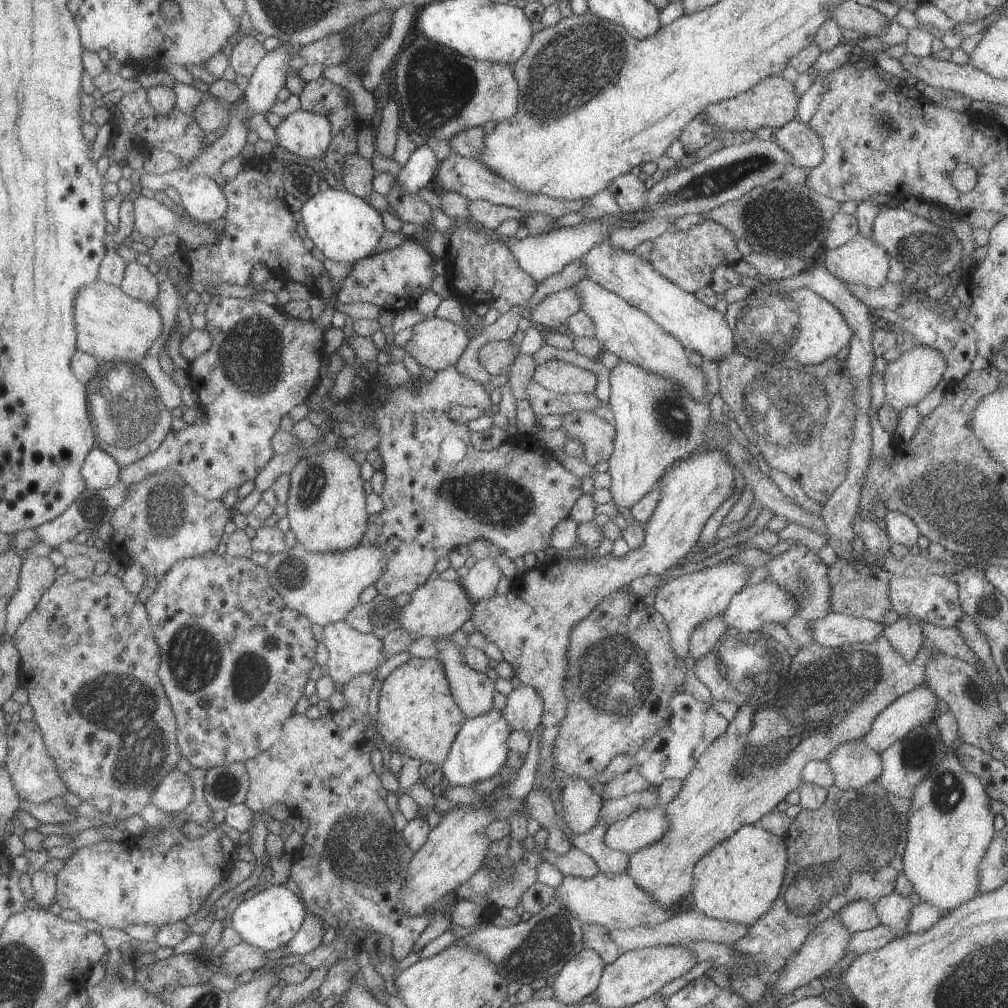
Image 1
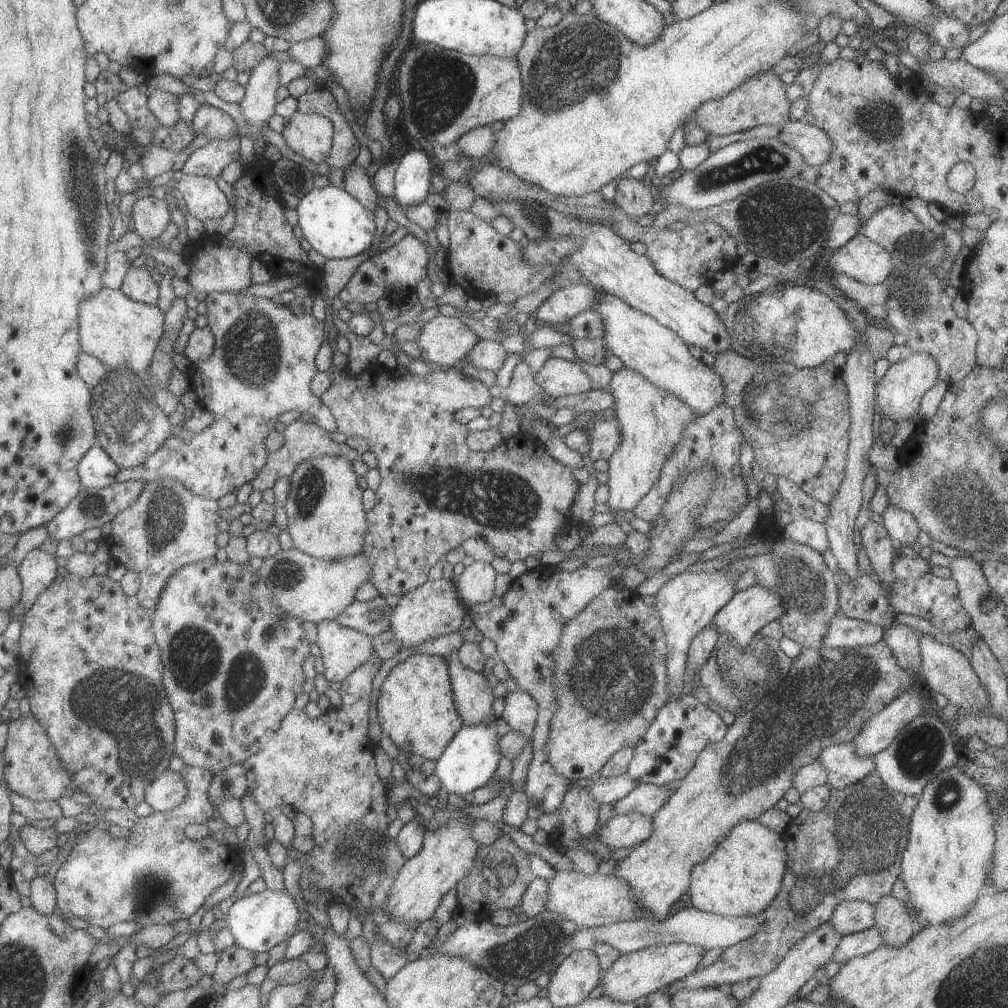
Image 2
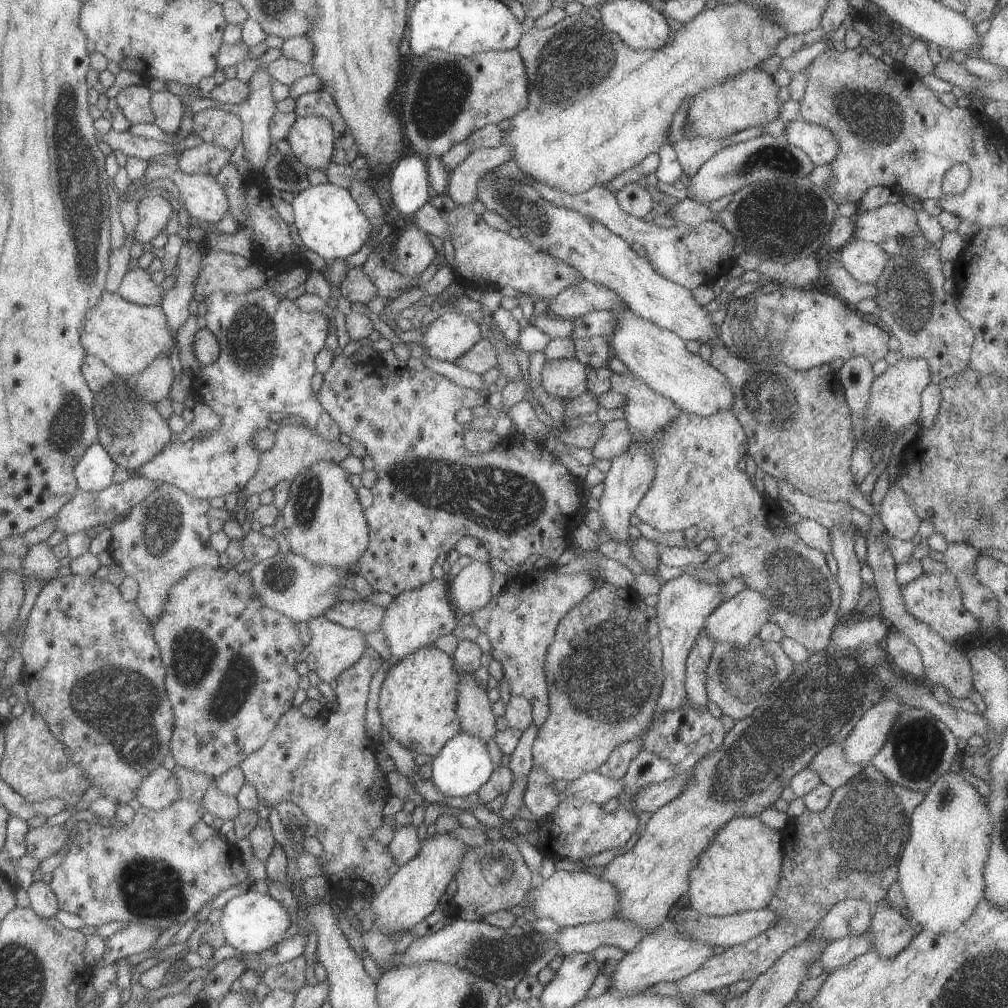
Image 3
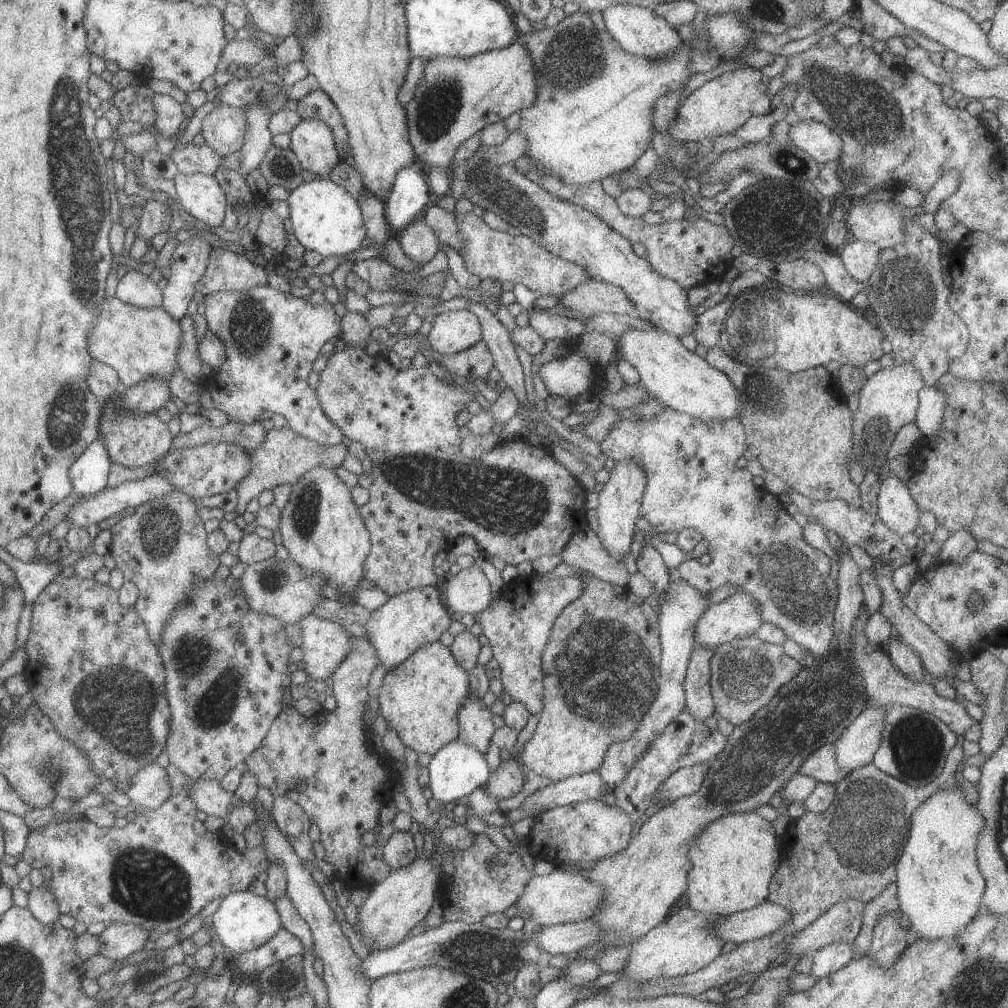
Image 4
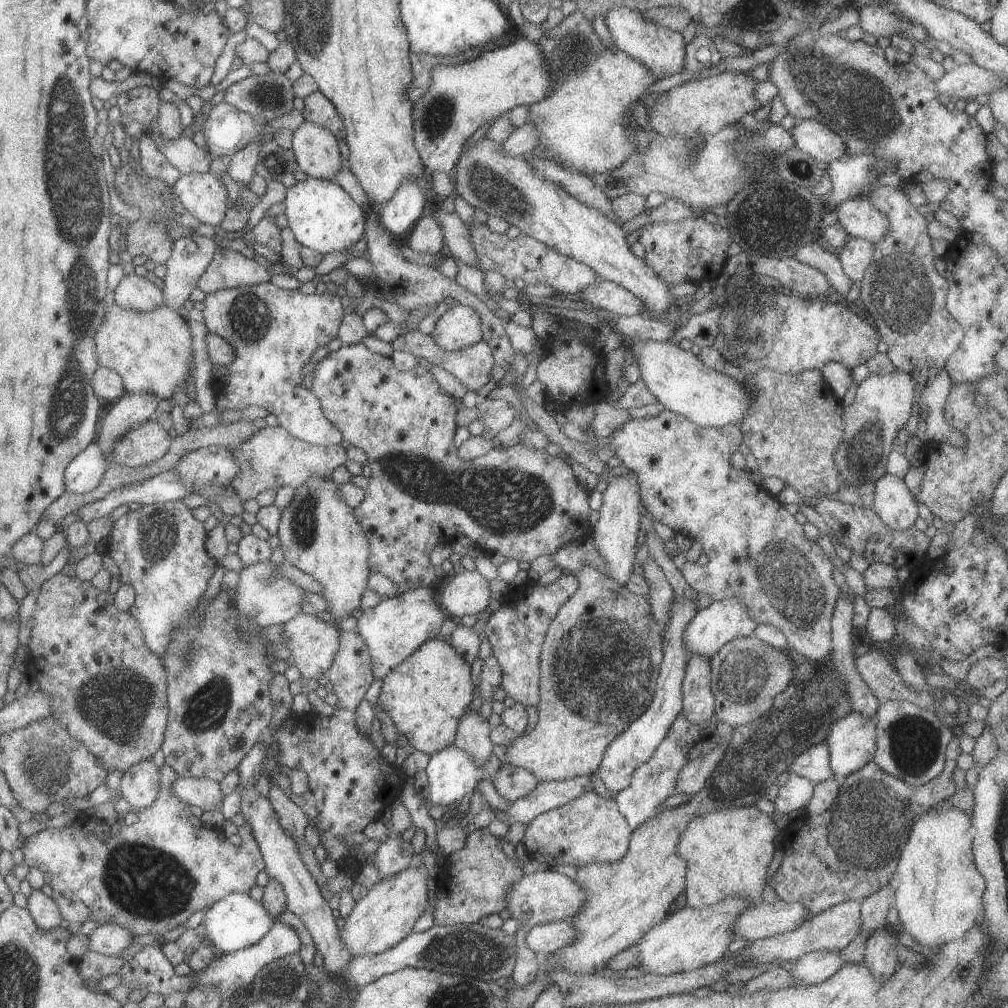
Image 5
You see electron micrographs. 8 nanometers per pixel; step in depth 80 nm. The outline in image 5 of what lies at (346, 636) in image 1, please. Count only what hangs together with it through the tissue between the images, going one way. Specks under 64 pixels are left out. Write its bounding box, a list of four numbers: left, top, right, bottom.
[283,612,339,682]

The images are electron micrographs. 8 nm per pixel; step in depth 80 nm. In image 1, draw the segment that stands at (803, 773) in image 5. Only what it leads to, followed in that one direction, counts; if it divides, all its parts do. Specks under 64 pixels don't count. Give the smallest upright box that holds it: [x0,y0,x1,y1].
[827,741,883,790]

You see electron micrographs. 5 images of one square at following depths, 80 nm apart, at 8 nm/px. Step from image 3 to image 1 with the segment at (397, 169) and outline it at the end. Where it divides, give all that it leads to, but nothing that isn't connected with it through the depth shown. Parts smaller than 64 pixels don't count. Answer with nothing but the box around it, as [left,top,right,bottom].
[396,144,439,194]

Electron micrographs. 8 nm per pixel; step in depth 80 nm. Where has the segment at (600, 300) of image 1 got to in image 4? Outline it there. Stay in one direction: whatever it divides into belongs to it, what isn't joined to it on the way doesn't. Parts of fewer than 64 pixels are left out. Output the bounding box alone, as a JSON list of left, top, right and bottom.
[616,329,741,422]

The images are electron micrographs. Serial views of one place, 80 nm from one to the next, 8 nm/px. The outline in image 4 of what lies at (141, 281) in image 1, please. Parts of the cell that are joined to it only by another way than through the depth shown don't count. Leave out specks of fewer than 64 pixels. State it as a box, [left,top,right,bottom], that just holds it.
[115,267,163,309]

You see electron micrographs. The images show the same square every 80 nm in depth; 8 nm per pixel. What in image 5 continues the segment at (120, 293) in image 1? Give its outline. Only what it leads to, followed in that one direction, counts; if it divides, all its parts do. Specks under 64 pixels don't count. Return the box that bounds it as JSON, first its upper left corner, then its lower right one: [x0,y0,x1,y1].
[95,302,194,399]

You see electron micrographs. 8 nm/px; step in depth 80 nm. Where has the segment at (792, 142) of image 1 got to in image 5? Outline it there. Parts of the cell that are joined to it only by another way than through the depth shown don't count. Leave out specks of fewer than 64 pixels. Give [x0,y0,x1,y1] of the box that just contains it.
[789,119,847,166]

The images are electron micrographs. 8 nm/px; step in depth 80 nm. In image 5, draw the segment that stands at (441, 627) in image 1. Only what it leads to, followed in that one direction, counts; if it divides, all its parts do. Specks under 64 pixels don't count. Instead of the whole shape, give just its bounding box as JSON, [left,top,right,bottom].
[358,587,449,679]

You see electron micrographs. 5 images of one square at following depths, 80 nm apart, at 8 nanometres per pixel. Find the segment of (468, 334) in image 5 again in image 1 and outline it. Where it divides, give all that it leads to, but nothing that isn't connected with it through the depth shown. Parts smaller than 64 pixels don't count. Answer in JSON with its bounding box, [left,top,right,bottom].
[404,316,470,372]

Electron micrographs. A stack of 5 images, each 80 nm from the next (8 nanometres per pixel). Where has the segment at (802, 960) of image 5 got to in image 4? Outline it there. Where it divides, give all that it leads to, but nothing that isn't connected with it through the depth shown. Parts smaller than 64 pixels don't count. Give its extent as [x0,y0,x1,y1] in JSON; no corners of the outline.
[812,941,855,980]

